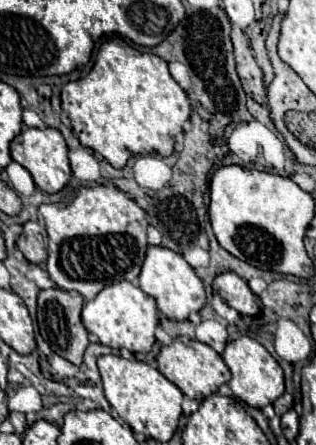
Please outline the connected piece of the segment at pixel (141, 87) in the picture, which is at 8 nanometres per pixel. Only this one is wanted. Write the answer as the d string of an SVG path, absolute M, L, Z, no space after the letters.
M112 38L100 44L88 76L68 82L62 88L62 110L68 114L72 130L82 146L102 154L114 168L124 168L132 156L146 152L170 156L174 152L176 136L182 132L182 126L190 116L190 102L180 84L170 76L166 60L156 54L136 50L122 38Z

